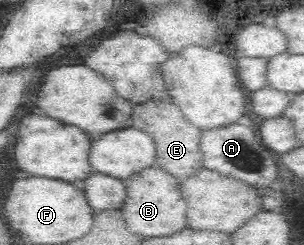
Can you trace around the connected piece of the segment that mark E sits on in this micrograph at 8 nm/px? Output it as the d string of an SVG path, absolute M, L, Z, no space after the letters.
M153 101L151 105L135 105L131 113L131 127L151 135L151 140L155 144L155 163L167 173L175 177L181 177L181 175L187 177L187 173L193 173L195 169L201 167L199 145L197 145L199 129L183 119L177 105L165 103L165 101Z

